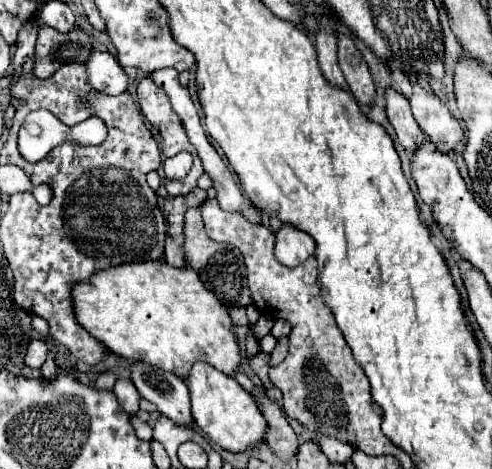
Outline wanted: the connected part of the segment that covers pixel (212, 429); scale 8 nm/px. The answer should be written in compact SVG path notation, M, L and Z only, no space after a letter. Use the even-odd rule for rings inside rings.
M196 363L186 385L190 389L192 417L196 425L224 451L244 453L248 449L256 449L266 439L268 421L264 421L264 415L254 397L244 391L234 377L228 377L210 365Z

